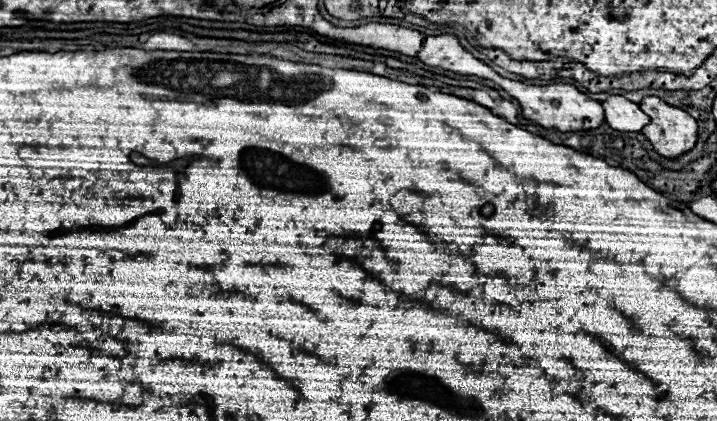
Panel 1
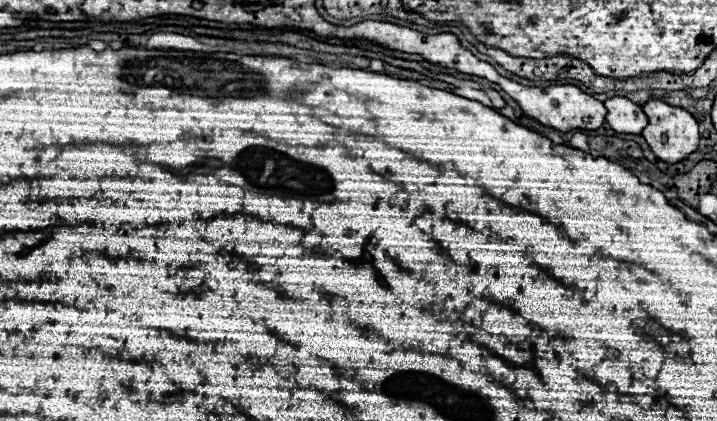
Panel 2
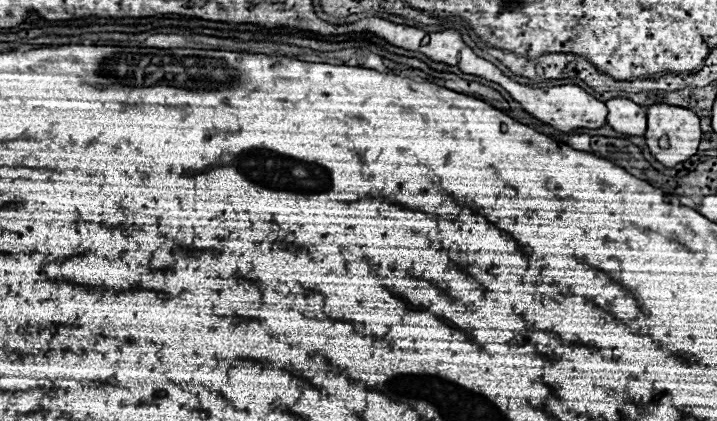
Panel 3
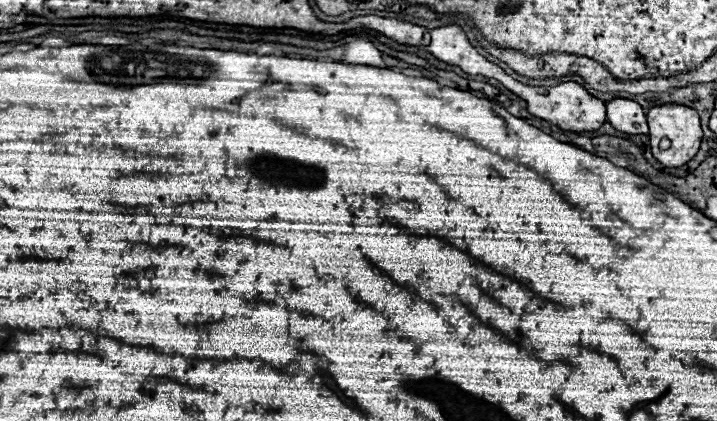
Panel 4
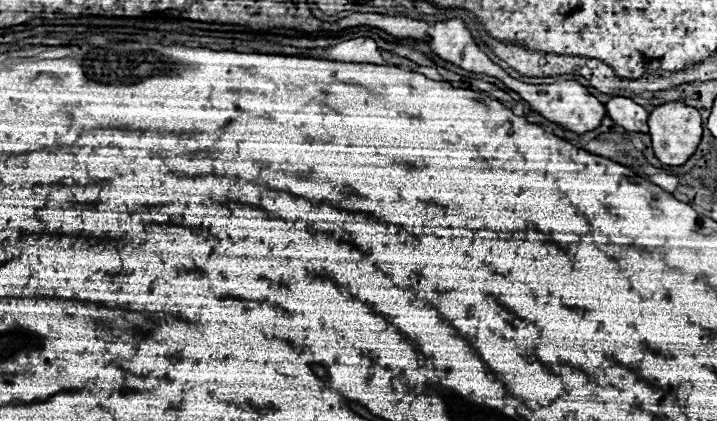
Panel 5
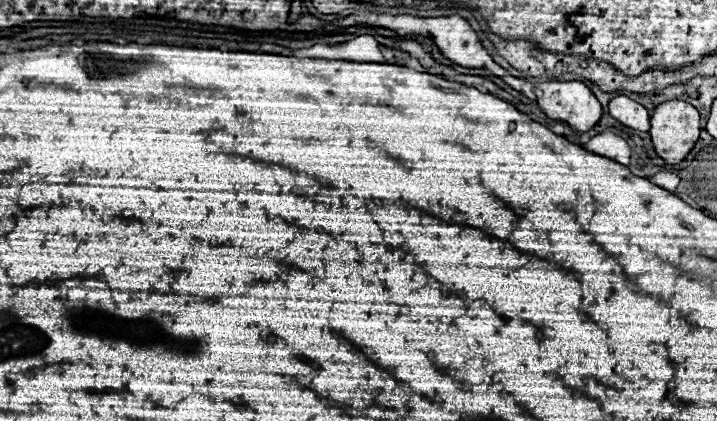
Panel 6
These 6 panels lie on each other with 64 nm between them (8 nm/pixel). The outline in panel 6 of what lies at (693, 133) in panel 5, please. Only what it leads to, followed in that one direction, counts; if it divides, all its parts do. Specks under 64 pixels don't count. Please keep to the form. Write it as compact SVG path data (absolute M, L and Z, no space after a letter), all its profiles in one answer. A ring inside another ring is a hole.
M668 100L658 104L650 124L654 148L668 164L682 162L700 136L700 114L684 100Z

